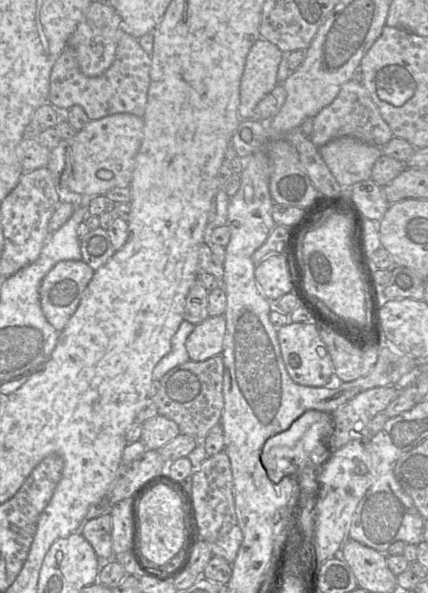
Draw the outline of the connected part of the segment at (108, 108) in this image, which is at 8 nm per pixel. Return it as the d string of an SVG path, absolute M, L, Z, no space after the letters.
M125 29L122 30L117 43L115 60L99 77L84 75L79 68L75 51L66 47L51 71L48 103L54 108L66 110L79 105L90 120L119 113L143 117L148 100L151 65L152 59L141 48L138 40Z

